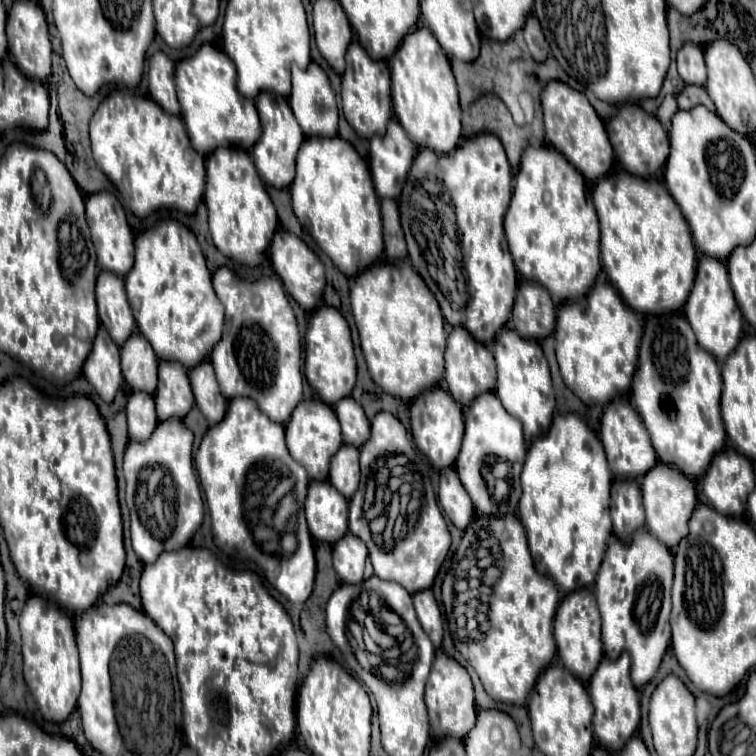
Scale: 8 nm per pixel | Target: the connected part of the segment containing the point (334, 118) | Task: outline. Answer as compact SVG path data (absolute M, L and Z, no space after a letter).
M311 62L307 70L299 70L297 66L293 66L291 74L293 74L293 92L289 96L289 104L291 104L291 110L297 118L303 134L309 138L311 136L321 136L321 138L337 136L337 122L339 122L337 102L335 102L335 94L331 90L331 84L329 84L323 68L315 62Z

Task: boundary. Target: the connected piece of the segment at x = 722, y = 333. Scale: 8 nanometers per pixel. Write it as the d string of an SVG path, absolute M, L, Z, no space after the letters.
M703 256L699 260L697 276L695 276L695 286L687 298L685 304L685 316L687 322L691 324L697 342L703 350L707 350L715 360L721 364L739 344L741 340L741 328L743 328L743 314L731 294L731 286L727 282L727 270L717 258L707 258Z

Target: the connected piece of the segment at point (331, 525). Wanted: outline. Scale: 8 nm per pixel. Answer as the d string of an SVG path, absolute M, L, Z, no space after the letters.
M311 482L305 514L309 532L319 542L335 544L347 534L349 502L329 482Z

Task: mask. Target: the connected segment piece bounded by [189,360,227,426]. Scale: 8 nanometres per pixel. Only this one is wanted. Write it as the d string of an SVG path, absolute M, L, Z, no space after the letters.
M201 362L199 366L195 366L195 370L189 370L189 380L195 394L195 404L207 418L209 426L219 424L227 410L227 400L219 394L219 384L215 380L211 362Z

